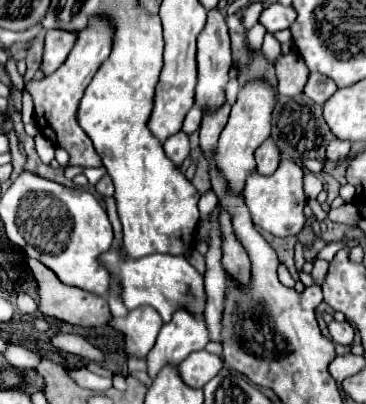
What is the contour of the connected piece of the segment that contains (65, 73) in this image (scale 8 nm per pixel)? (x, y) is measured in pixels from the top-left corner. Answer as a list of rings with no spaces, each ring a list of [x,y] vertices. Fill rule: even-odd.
[[[90,16],[88,26],[78,34],[78,40],[76,40],[70,56],[66,58],[66,62],[54,74],[44,76],[42,80],[30,80],[26,84],[26,90],[34,100],[36,124],[40,126],[42,134],[48,140],[52,140],[56,146],[64,148],[70,154],[68,166],[80,166],[80,168],[100,168],[102,166],[102,160],[100,160],[98,152],[94,150],[90,138],[76,122],[76,110],[78,110],[78,102],[80,102],[86,86],[90,84],[90,80],[98,72],[98,68],[104,64],[104,60],[108,60],[108,56],[112,52],[114,32],[116,32],[116,28],[112,26],[112,20],[108,16]]]

